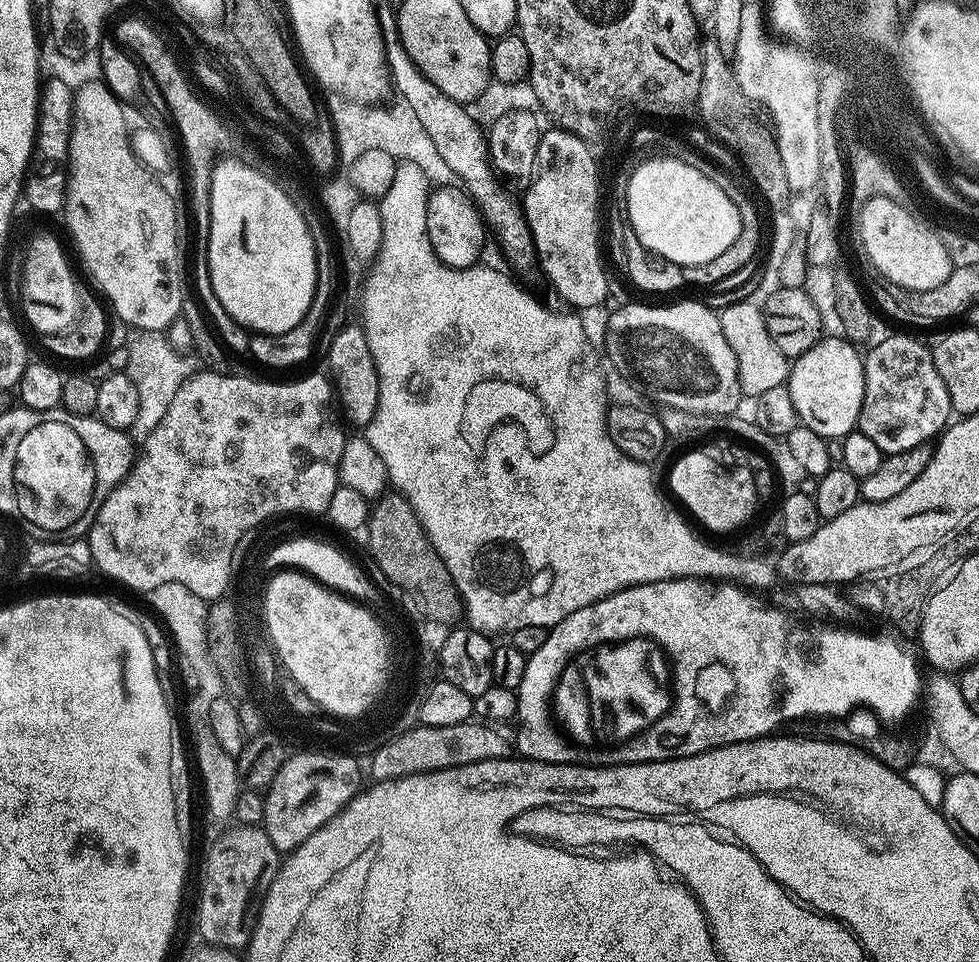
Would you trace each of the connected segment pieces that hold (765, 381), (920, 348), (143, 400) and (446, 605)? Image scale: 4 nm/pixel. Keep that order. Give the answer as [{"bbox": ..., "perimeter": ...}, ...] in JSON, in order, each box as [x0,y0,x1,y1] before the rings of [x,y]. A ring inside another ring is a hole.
[{"bbox":[719,300,790,398],"perimeter":[[[736,300],[724,309],[719,309],[722,334],[726,334],[726,342],[730,342],[730,350],[734,350],[734,358],[738,362],[738,382],[741,393],[745,397],[755,398],[766,394],[766,390],[774,386],[788,383],[790,357],[782,354],[766,328],[764,309],[752,300]]]},{"bbox":[857,333,952,455],"perimeter":[[[893,333],[881,345],[870,348],[864,357],[864,394],[857,429],[873,439],[885,455],[929,443],[947,427],[952,418],[952,403],[927,343],[924,345],[912,336]]]},{"bbox":[126,334,194,438],"perimeter":[[[140,334],[132,340],[135,347],[132,355],[132,369],[126,372],[134,382],[134,390],[138,390],[138,418],[134,418],[130,432],[133,437],[143,438],[151,434],[154,426],[166,418],[166,410],[170,410],[170,402],[174,402],[174,394],[193,375],[194,365],[180,355],[173,353],[169,344],[160,334]]]},{"bbox":[367,491,458,622],"perimeter":[[[385,491],[371,505],[367,532],[368,552],[373,562],[390,583],[403,588],[420,613],[436,622],[450,622],[456,612],[458,616],[458,593],[450,578],[450,570],[446,570],[446,562],[438,558],[438,550],[434,550],[422,522],[418,522],[418,514],[414,514],[408,500],[400,492]]]}]

